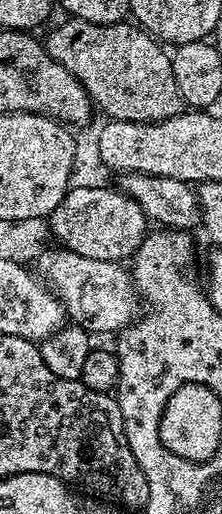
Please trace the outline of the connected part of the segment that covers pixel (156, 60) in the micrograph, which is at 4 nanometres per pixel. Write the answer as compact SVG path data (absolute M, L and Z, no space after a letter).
M68 17L45 37L49 56L73 72L96 107L117 122L160 122L177 116L185 103L173 80L171 54L146 30L130 21L109 25Z

